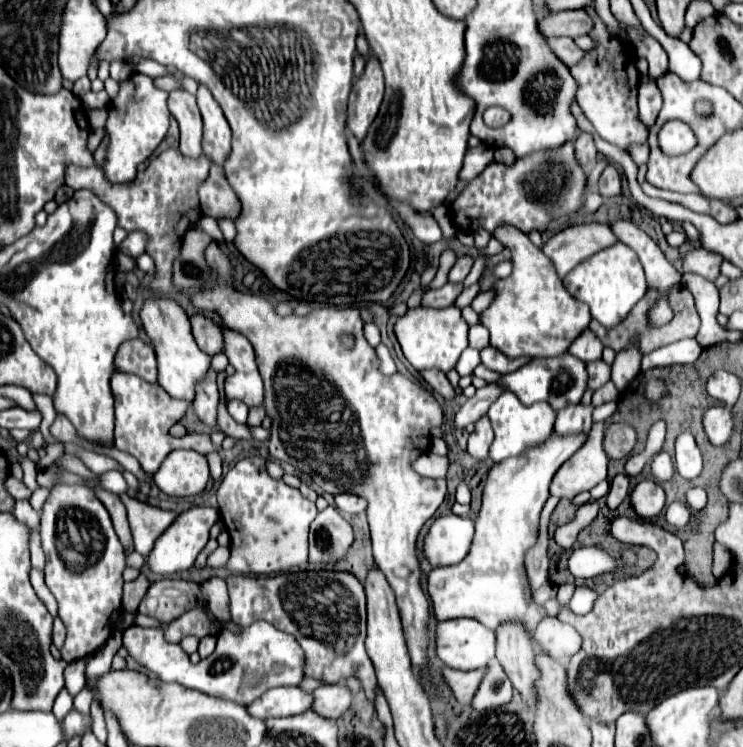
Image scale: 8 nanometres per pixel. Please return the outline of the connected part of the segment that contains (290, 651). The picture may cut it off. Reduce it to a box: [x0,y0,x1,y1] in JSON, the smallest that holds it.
[123,620,305,706]

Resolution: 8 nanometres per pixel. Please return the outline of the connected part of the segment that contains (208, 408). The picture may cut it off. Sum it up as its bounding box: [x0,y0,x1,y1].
[193,372,219,428]

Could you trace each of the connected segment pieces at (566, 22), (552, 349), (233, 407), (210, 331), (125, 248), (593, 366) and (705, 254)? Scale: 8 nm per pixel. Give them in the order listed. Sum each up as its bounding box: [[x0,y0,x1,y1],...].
[[539,10,593,38],[479,226,589,360],[229,402,249,424],[191,316,225,356],[119,232,147,258],[587,360,609,390],[681,248,721,280]]

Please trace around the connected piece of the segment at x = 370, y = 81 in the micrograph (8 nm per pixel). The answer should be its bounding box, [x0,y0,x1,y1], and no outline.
[347,58,383,142]

